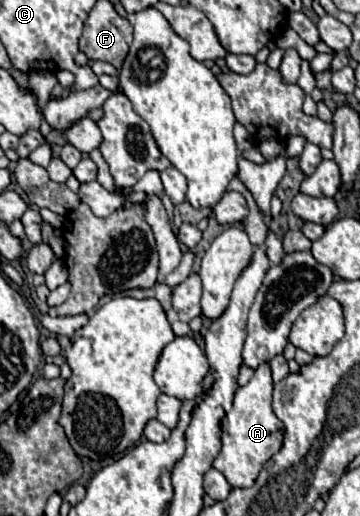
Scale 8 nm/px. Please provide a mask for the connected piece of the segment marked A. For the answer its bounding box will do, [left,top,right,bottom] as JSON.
[214,364,284,488]

